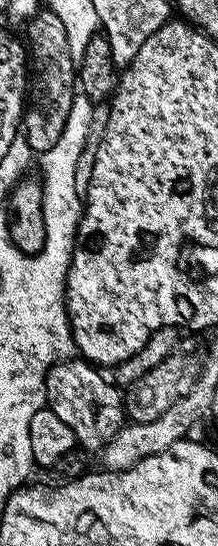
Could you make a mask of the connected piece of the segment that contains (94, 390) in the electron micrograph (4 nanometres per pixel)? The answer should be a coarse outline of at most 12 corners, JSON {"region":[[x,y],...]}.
{"region":[[80,357],[45,373],[47,409],[100,452],[126,425],[122,391]]}

